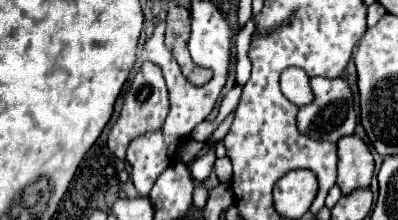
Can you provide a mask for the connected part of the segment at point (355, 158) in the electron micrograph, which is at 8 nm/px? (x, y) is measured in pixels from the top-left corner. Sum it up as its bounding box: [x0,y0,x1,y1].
[338,135,374,195]

